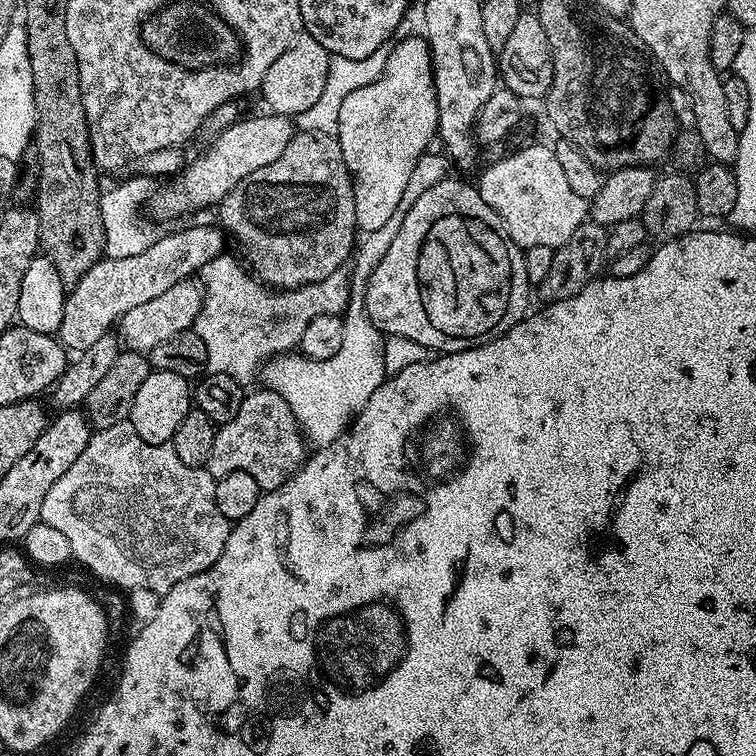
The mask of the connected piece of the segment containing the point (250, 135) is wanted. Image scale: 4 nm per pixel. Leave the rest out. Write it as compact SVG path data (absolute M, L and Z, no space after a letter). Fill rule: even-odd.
M252 116L249 120L237 119L236 123L219 129L215 133L216 141L205 150L204 156L197 160L189 159L178 175L165 188L157 187L148 197L146 208L152 211L153 221L176 220L187 212L196 212L199 208L219 205L220 201L246 178L246 174L254 174L254 170L262 170L262 166L270 166L290 146L294 135L294 124L287 116Z

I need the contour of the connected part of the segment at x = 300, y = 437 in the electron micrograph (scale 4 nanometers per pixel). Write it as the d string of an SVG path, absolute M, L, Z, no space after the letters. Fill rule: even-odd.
M261 387L245 395L242 406L238 408L238 414L230 422L219 425L205 468L216 480L236 472L252 474L261 491L269 492L288 481L304 463L307 454L306 438L294 418L293 411L290 410L289 403L276 391Z

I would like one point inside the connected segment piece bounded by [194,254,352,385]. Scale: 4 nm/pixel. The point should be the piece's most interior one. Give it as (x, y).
(244, 322)

